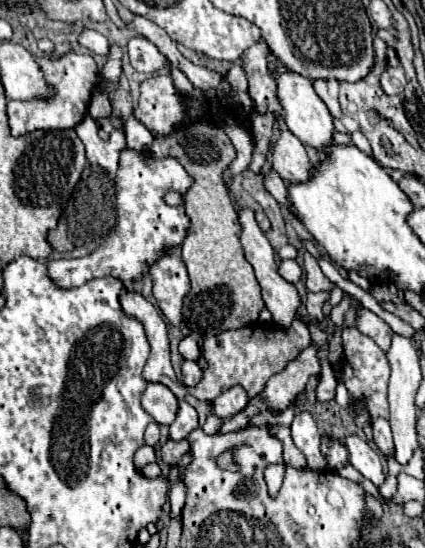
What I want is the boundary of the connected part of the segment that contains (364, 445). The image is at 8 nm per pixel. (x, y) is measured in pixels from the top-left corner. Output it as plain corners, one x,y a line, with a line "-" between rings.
356,433
348,435
344,441
346,449
348,449
348,461
350,465
368,481
372,481
374,485
382,485
384,483
384,473
382,473
382,457
380,453
376,453
368,441
360,439

